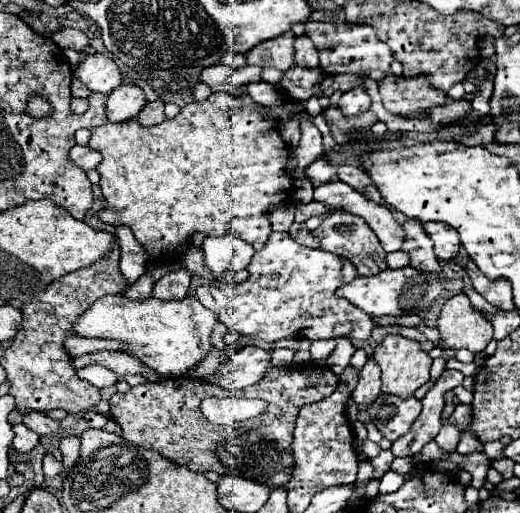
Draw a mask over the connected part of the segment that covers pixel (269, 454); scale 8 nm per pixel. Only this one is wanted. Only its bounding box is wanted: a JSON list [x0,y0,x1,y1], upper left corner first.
[109,363,339,489]

